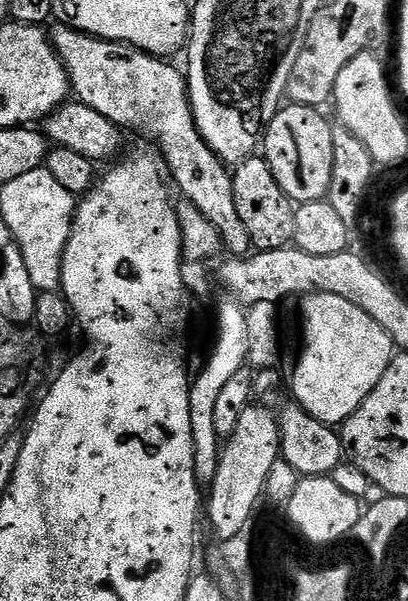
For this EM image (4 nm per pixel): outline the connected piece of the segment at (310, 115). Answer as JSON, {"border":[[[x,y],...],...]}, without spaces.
{"border":[[[302,103],[282,106],[263,136],[263,157],[269,163],[271,173],[275,173],[279,189],[297,205],[325,199],[329,193],[334,124],[328,123],[321,113],[318,108],[304,107]]]}

